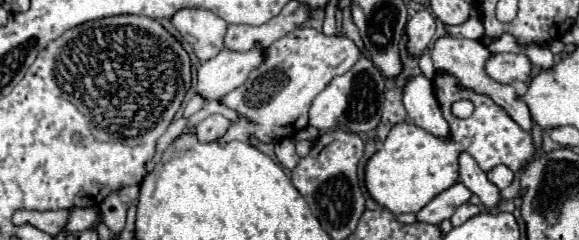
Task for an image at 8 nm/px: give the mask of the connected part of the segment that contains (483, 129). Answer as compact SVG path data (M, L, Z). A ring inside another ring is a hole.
M438 73L432 79L432 85L440 111L450 125L450 135L446 139L440 139L414 123L396 123L390 129L382 151L376 151L366 165L366 187L370 195L376 203L390 209L394 215L418 213L438 193L458 183L458 157L462 151L470 153L486 173L496 165L506 165L512 171L522 171L536 153L532 135L524 131L516 121L512 121L512 117L488 95L474 93L448 73ZM460 99L474 103L474 113L468 119L458 119L450 111L450 105Z

